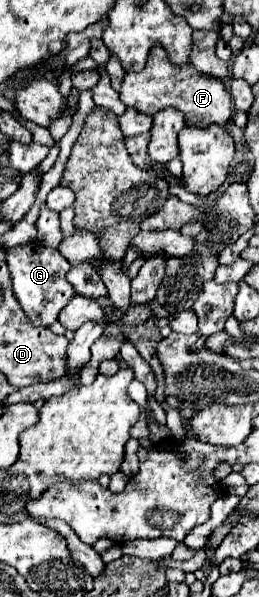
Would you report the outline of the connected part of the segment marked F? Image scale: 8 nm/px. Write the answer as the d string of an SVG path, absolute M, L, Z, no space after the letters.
M161 44L153 46L147 64L139 74L125 74L119 98L125 106L131 106L147 116L155 116L165 108L177 108L185 114L185 122L191 126L225 126L233 114L231 94L219 80L207 78L207 74L197 72L191 64L185 64L181 68L173 66Z

